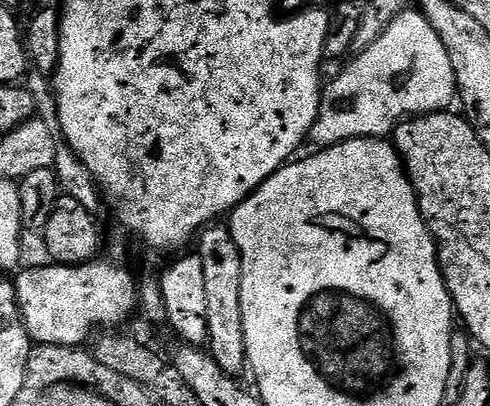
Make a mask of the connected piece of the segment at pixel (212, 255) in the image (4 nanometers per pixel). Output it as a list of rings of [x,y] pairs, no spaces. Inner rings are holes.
[[[214,222],[208,228],[202,228],[195,240],[196,255],[203,262],[203,275],[205,275],[207,289],[207,326],[203,329],[204,335],[209,335],[207,351],[214,362],[228,376],[240,377],[241,371],[246,371],[249,355],[247,342],[243,334],[243,258],[239,254],[239,246],[235,246],[233,232],[224,223]]]

